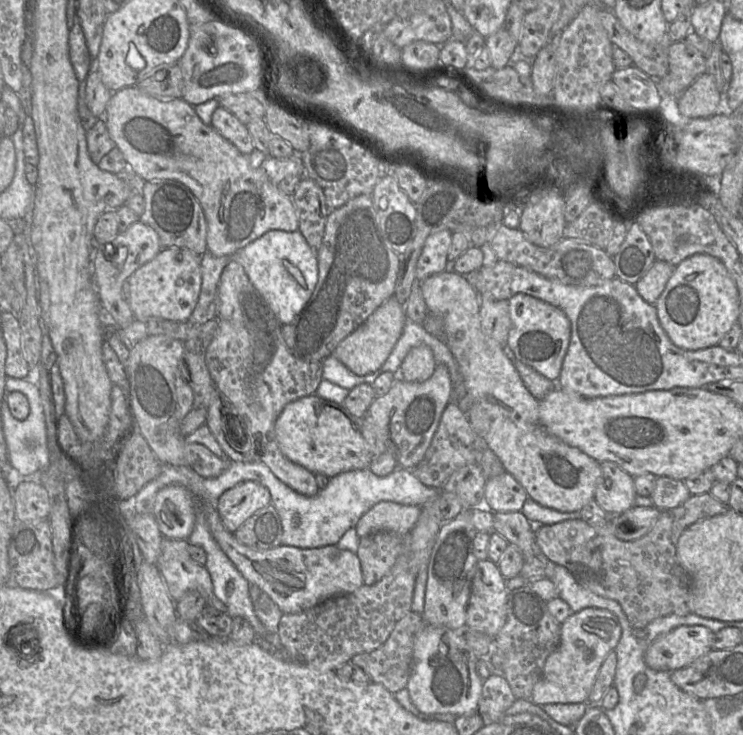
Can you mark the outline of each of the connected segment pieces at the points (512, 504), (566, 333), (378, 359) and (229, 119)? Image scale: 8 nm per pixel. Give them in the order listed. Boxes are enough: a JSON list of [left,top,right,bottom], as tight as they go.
[[485,472,527,512],[506,294,571,382],[331,296,406,376],[211,106,254,155]]

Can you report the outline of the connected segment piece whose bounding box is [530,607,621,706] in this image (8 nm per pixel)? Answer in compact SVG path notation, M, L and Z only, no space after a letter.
M584 608L573 612L560 624L560 640L557 648L547 657L542 674L535 683L530 700L539 706L546 704L585 703L593 688L601 664L610 651L615 650L621 637L618 618L608 610Z

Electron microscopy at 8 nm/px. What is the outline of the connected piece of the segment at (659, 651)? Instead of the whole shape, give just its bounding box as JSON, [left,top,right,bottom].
[645,626,713,671]

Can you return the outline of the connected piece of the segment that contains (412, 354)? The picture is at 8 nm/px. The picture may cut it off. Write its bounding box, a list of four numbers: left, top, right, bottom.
[398,344,436,383]

